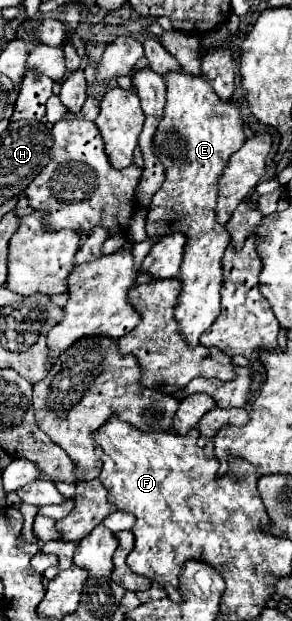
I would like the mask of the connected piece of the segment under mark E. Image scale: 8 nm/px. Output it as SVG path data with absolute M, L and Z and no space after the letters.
M183 71L165 75L167 105L165 117L155 133L155 153L167 169L163 187L153 195L147 213L147 235L163 237L171 233L185 235L183 263L179 271L181 293L175 305L175 319L179 333L189 347L199 345L199 335L219 315L221 303L221 257L229 247L229 233L223 225L215 223L217 181L229 157L245 143L243 119L233 103L223 103L205 77L191 77Z

